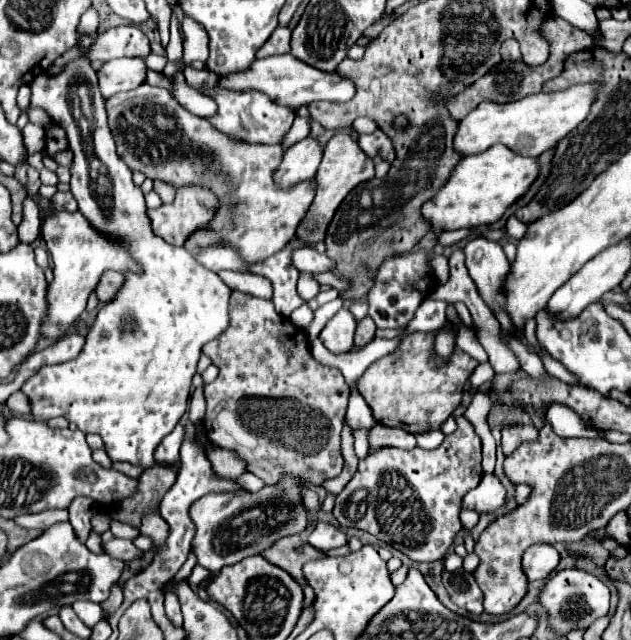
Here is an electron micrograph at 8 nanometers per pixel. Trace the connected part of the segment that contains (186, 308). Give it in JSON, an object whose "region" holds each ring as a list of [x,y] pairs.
{"region":[[[73,60],[65,64],[57,76],[37,76],[31,82],[31,90],[31,106],[43,108],[53,122],[67,132],[69,148],[73,152],[71,192],[79,202],[79,212],[95,228],[127,238],[133,246],[133,258],[137,258],[143,266],[143,274],[127,274],[125,286],[117,298],[99,310],[95,324],[89,328],[85,348],[75,360],[43,366],[23,384],[21,390],[31,398],[31,412],[35,420],[65,416],[70,423],[77,424],[81,432],[99,434],[111,460],[123,460],[149,468],[155,464],[155,448],[175,428],[187,408],[191,378],[201,356],[201,346],[223,334],[229,326],[229,298],[233,290],[215,272],[197,264],[187,250],[175,248],[151,232],[143,192],[133,184],[129,166],[115,150],[115,140],[107,126],[105,100],[97,86],[97,70],[91,68],[89,60]]]}

